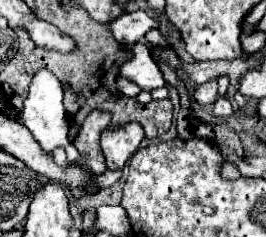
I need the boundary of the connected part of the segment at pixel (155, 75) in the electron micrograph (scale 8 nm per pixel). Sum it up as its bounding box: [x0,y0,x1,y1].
[120,44,166,92]

